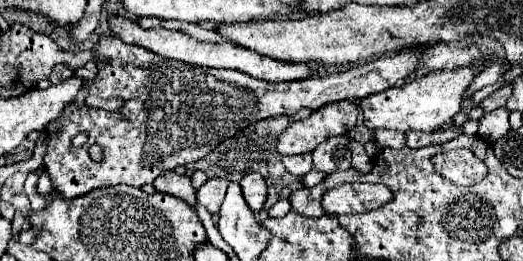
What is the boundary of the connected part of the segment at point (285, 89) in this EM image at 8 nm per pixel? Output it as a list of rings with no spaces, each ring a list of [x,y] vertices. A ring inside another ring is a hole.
[[[101,37],[97,43],[95,51],[107,57],[99,65],[99,75],[93,85],[85,85],[81,89],[81,95],[73,99],[73,103],[85,103],[85,95],[95,93],[103,99],[113,99],[119,97],[123,99],[123,107],[117,111],[105,111],[105,109],[65,109],[65,113],[59,115],[49,127],[45,129],[47,137],[47,151],[43,157],[43,167],[51,177],[53,191],[59,193],[63,199],[77,199],[93,189],[101,187],[111,187],[111,185],[131,185],[131,187],[143,187],[145,183],[153,183],[159,175],[173,171],[177,165],[187,165],[203,159],[211,149],[215,149],[219,143],[225,139],[233,137],[241,129],[249,127],[255,121],[277,117],[277,115],[295,115],[299,109],[321,109],[327,103],[337,103],[337,101],[353,101],[353,99],[363,99],[375,93],[381,93],[389,87],[393,87],[399,79],[407,77],[413,73],[421,61],[421,51],[425,47],[409,47],[405,51],[399,51],[397,55],[385,55],[375,59],[375,63],[365,63],[355,69],[349,69],[345,73],[335,73],[335,75],[325,75],[325,77],[315,77],[315,79],[305,79],[301,83],[265,83],[261,79],[253,79],[241,71],[233,69],[209,69],[209,67],[197,67],[181,61],[169,61],[165,57],[153,55],[145,51],[143,47],[137,45],[127,45],[117,37]],[[87,131],[89,141],[83,147],[71,147],[71,139],[75,133]],[[91,145],[99,145],[103,149],[103,163],[93,163],[89,159],[87,149]]]

